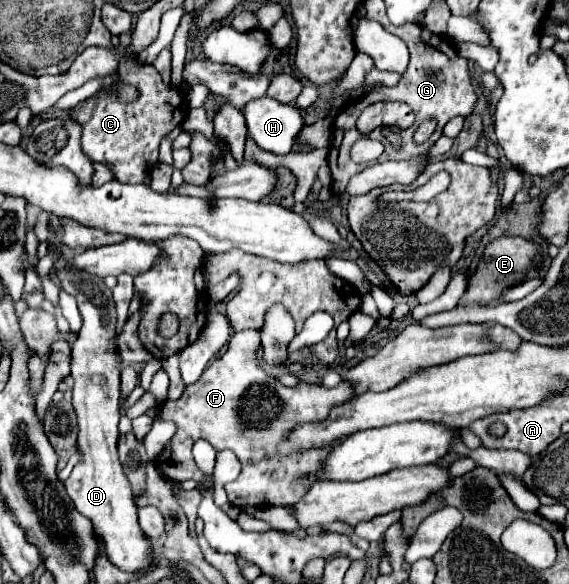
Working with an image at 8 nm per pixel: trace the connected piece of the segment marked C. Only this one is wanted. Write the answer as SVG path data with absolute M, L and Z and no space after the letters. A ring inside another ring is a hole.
M130 54L122 56L116 72L120 76L116 84L100 88L98 94L80 102L68 112L68 118L82 126L82 152L90 160L110 166L122 184L150 184L150 170L158 162L160 140L184 122L188 100L176 86L166 86L154 66L138 64ZM122 84L130 84L138 90L134 102L122 102L116 96Z

